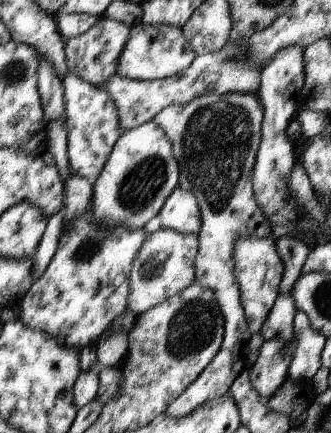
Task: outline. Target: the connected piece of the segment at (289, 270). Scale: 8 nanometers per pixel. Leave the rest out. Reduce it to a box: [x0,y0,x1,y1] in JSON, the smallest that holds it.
[275,237,312,295]

